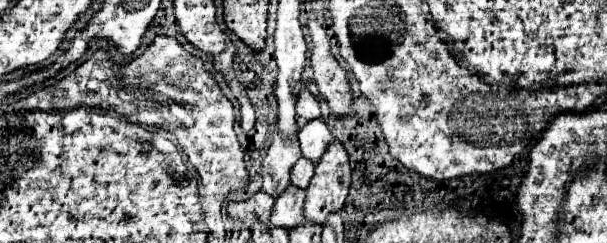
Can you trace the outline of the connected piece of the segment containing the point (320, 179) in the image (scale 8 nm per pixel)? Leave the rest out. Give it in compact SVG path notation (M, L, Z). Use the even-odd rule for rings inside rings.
M333 140L323 154L315 176L307 188L303 216L307 222L323 226L327 216L339 212L345 204L351 184L351 166L345 148L339 140Z

